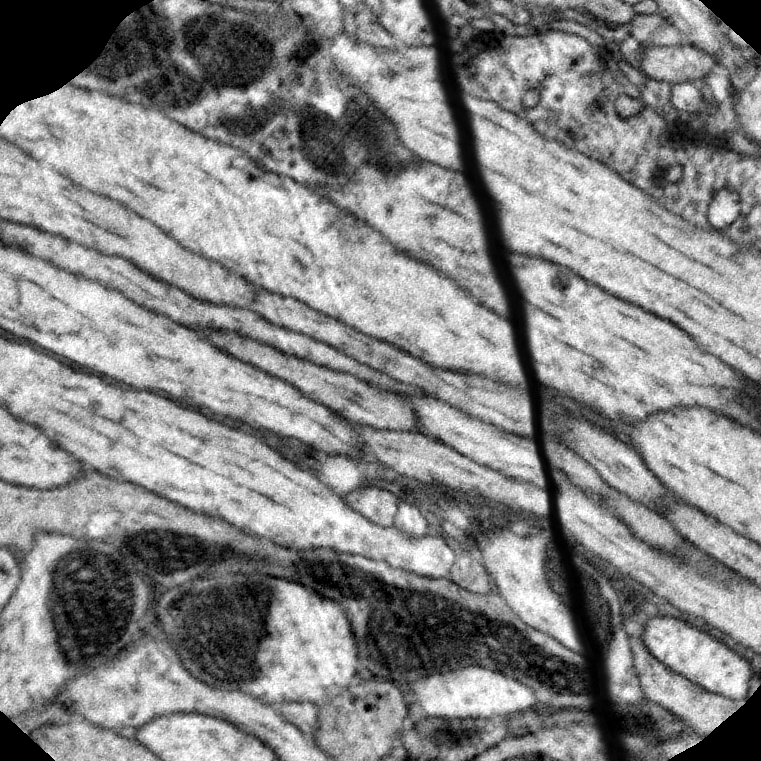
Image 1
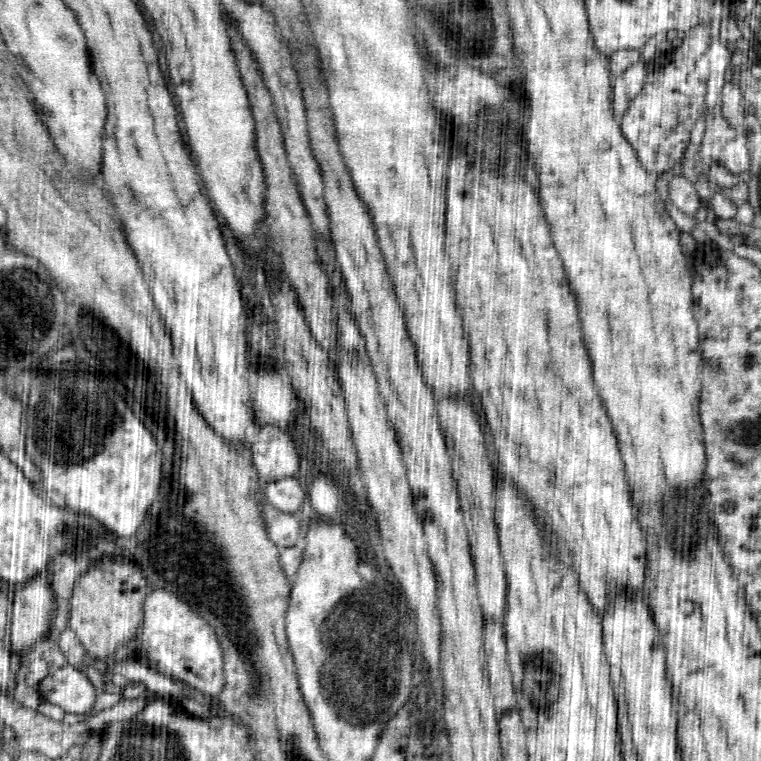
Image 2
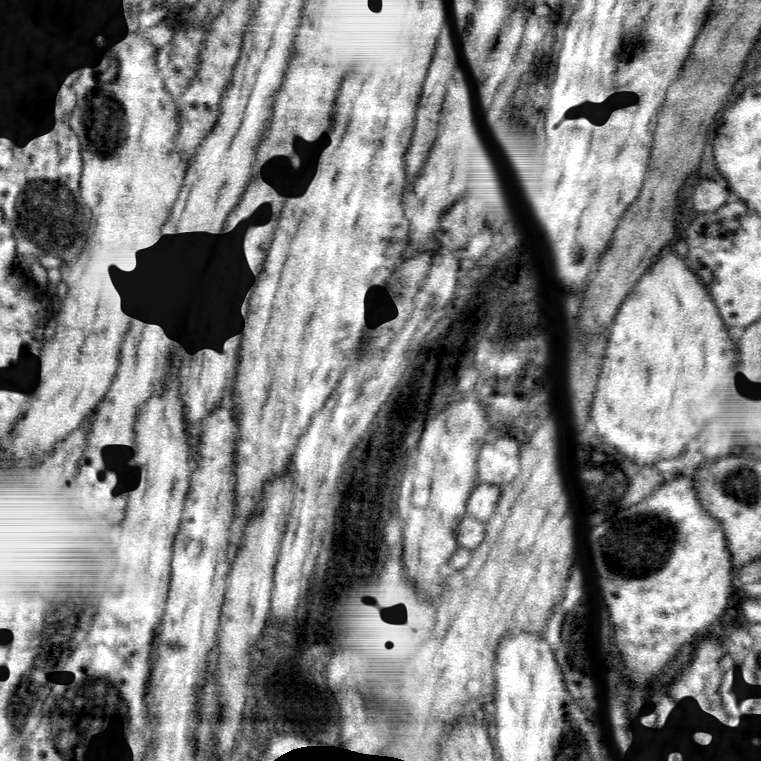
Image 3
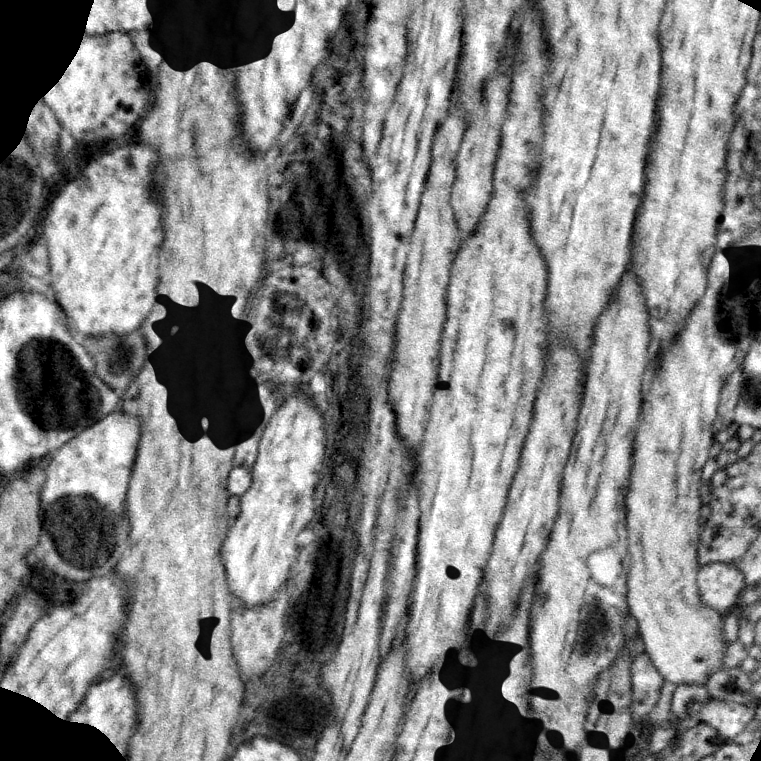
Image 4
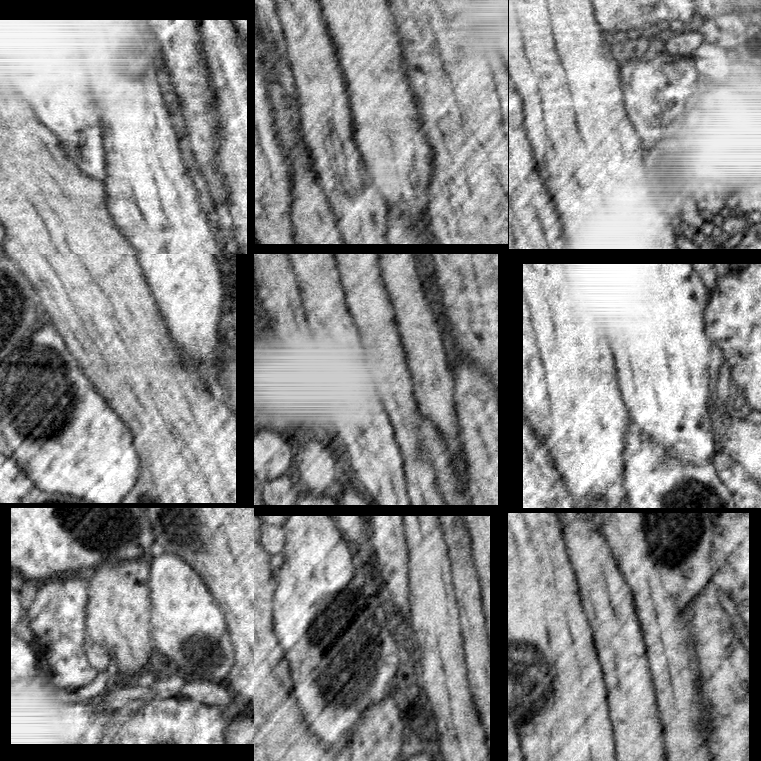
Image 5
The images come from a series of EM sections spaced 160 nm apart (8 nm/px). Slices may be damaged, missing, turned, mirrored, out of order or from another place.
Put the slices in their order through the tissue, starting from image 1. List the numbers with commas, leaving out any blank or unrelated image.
1, 2, 5, 4, 3

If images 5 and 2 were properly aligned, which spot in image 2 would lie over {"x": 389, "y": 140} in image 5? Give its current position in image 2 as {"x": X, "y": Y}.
{"x": 388, "y": 150}

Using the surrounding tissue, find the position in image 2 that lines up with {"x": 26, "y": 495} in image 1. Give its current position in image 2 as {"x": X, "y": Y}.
{"x": 51, "y": 194}

